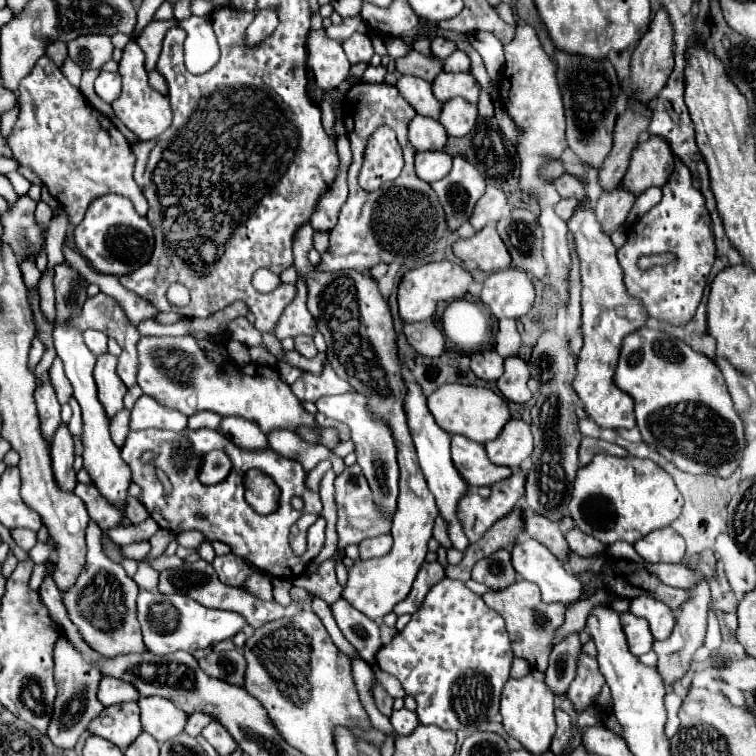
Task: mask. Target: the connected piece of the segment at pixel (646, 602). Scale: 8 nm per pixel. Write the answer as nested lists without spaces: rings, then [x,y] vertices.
[[[650,596],[634,598],[630,604],[630,612],[648,620],[654,640],[664,640],[674,630],[676,616],[674,616],[672,608],[668,608],[664,602],[656,602]]]

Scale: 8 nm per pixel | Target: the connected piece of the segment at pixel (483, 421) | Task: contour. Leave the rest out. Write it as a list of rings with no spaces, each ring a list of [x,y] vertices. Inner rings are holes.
[[[446,384],[434,390],[428,396],[428,410],[434,416],[436,424],[448,434],[462,434],[478,444],[486,444],[494,440],[504,424],[510,420],[506,400],[482,386],[462,386],[462,384]]]

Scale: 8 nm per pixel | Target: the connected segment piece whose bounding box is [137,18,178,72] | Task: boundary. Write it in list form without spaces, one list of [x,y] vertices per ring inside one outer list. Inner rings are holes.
[[[173,18],[168,21],[152,21],[137,39],[137,43],[146,54],[146,68],[148,72],[156,66],[156,60],[158,60],[158,54],[162,50],[162,38],[164,38],[164,32],[171,27],[177,26],[178,21]],[[162,28],[162,30],[160,30]]]

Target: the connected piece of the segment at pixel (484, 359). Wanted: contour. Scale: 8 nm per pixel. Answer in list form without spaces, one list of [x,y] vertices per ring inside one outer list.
[[[484,348],[474,352],[470,362],[472,372],[482,378],[482,380],[498,380],[502,376],[502,358],[498,356],[498,352],[494,348]]]

